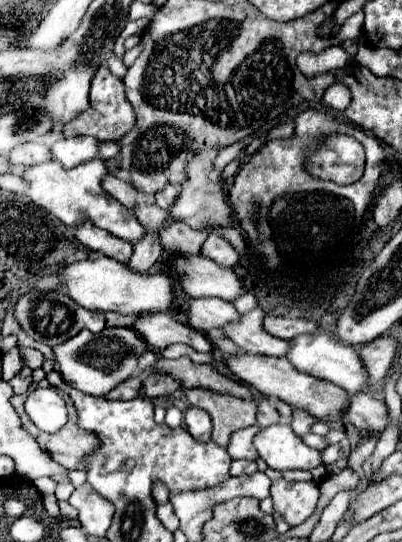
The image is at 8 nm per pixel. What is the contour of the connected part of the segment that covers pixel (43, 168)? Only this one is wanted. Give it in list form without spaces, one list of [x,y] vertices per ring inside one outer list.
[[[50,160],[38,166],[30,166],[26,174],[22,176],[30,186],[26,190],[26,196],[42,208],[46,208],[50,214],[54,214],[58,220],[62,220],[66,226],[76,228],[82,222],[90,220],[94,226],[108,230],[114,236],[120,236],[122,240],[136,242],[140,236],[144,236],[142,224],[136,220],[134,212],[124,208],[118,200],[114,200],[110,194],[104,192],[102,180],[108,174],[104,160],[90,160],[84,164],[78,164],[76,168],[62,168],[58,160]]]

